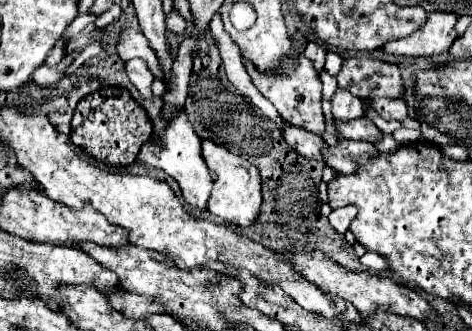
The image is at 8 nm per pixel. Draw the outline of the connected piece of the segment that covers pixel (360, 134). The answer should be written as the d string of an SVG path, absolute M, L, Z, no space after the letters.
M358 118L358 120L352 120L350 122L336 122L336 128L338 132L344 136L344 138L350 138L350 140L370 140L370 142L380 142L382 140L382 130L378 130L368 118Z

